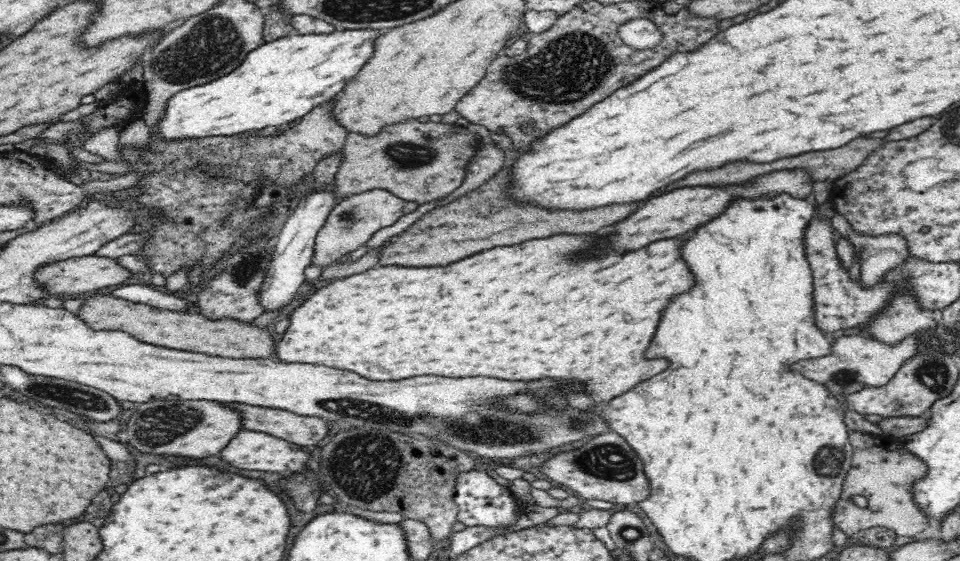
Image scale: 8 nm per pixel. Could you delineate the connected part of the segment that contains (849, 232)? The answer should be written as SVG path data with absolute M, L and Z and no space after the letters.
M835 214L832 224L836 230L850 238L856 252L860 254L860 266L862 266L862 284L872 286L894 266L900 266L900 262L906 262L910 258L916 258L907 249L907 241L902 235L885 235L880 237L856 236L856 231L850 228L850 224L840 214Z

